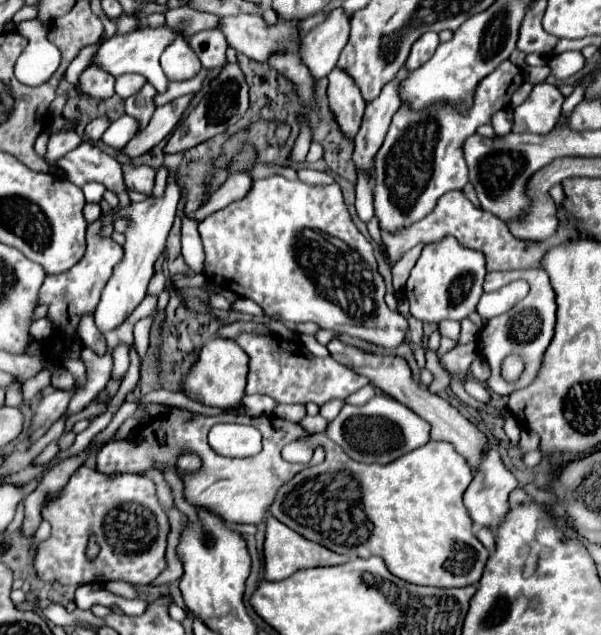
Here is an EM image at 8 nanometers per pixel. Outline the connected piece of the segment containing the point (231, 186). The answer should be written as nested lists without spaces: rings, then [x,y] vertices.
[[[237,173],[228,177],[227,181],[211,195],[208,203],[197,211],[187,215],[198,223],[211,213],[226,207],[235,200],[244,197],[252,187],[252,178],[247,173]]]

